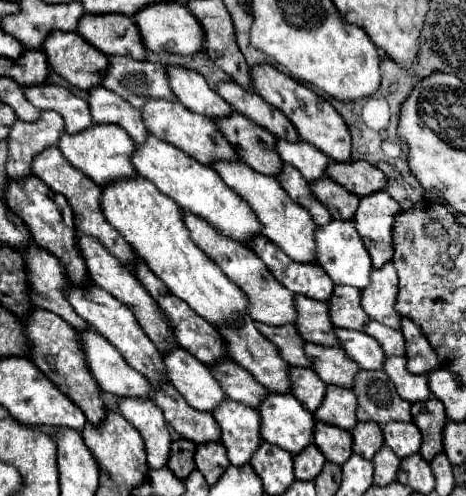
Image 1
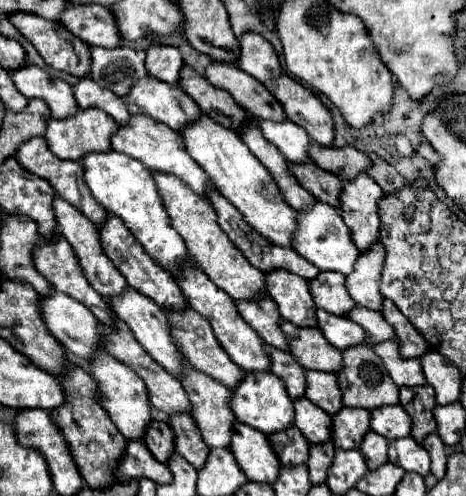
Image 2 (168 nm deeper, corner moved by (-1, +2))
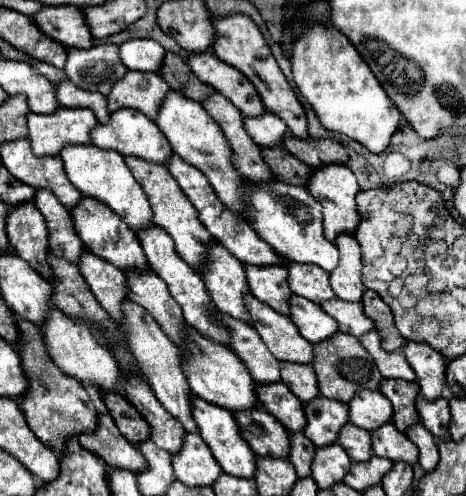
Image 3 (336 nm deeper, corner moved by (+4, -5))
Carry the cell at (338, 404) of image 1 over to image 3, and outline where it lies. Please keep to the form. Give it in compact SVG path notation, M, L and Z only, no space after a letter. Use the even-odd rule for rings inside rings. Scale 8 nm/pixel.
M282 364L282 382L292 390L300 402L308 404L320 398L320 388L316 380L316 372L306 364Z

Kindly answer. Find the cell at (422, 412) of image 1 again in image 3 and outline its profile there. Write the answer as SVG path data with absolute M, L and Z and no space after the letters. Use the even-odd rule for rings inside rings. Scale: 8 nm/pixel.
M382 380L382 394L394 406L394 426L400 432L406 432L410 426L420 422L418 410L416 410L418 392L420 392L420 388L416 382Z

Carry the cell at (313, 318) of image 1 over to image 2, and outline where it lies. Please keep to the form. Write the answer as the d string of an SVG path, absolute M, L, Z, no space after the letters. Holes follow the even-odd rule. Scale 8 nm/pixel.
M279 269L265 273L265 277L267 277L267 293L277 303L281 317L299 327L317 327L315 303L307 279Z

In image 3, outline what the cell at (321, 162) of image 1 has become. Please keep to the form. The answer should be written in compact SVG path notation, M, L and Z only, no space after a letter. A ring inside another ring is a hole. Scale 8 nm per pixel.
M270 112L260 118L244 118L244 128L260 148L280 148L288 134L288 126Z

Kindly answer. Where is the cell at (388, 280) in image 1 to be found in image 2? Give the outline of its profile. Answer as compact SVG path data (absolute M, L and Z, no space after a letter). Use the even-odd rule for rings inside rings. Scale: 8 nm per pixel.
M375 241L367 253L361 253L355 261L353 273L345 277L345 287L355 303L367 307L367 309L381 309L381 293L379 293L379 281L381 281L381 269L383 269L383 245Z

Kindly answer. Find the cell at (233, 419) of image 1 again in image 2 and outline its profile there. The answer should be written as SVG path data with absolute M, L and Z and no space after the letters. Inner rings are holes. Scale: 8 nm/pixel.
M185 361L185 367L183 367L183 377L181 377L181 385L191 401L191 417L195 419L195 425L199 427L201 431L201 437L203 441L209 445L209 447L229 447L229 441L231 441L231 433L233 433L233 425L235 425L235 415L227 403L227 397L229 397L229 389L215 381L213 377L207 377L195 369L191 369L191 365Z

